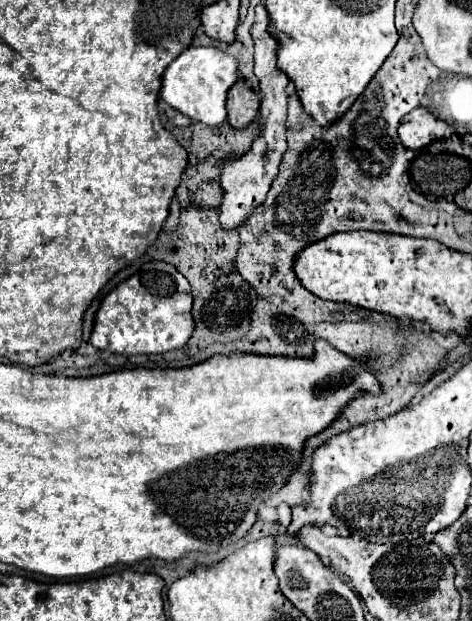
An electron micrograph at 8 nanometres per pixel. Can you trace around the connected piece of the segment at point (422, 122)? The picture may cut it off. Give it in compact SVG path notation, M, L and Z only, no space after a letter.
M417 107L401 119L397 133L399 133L401 143L407 149L417 151L417 149L429 145L433 139L441 139L443 127L445 127L443 121L435 119L427 109Z

